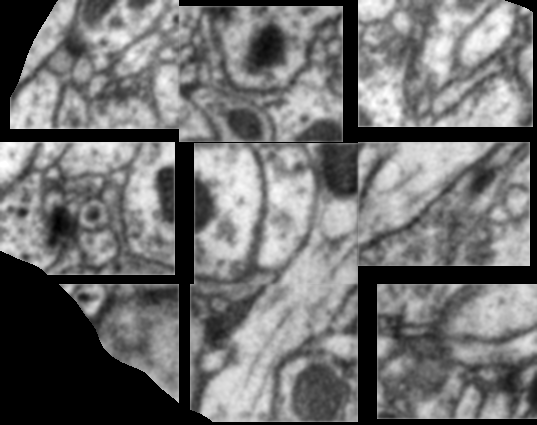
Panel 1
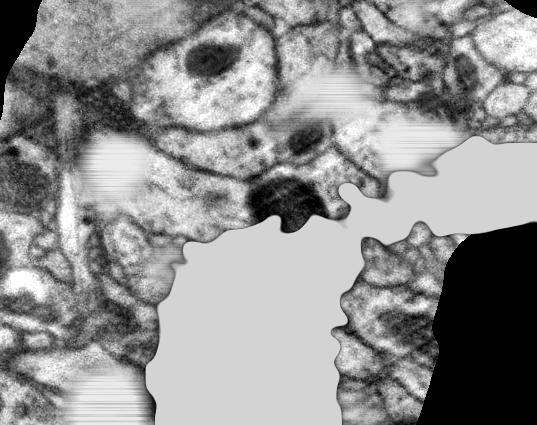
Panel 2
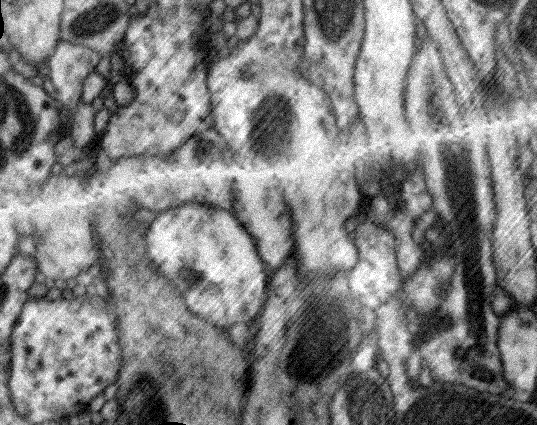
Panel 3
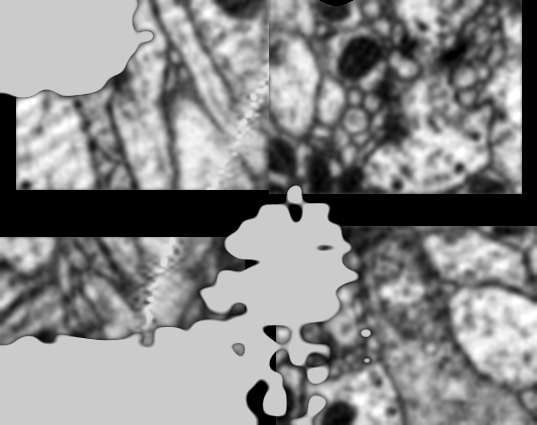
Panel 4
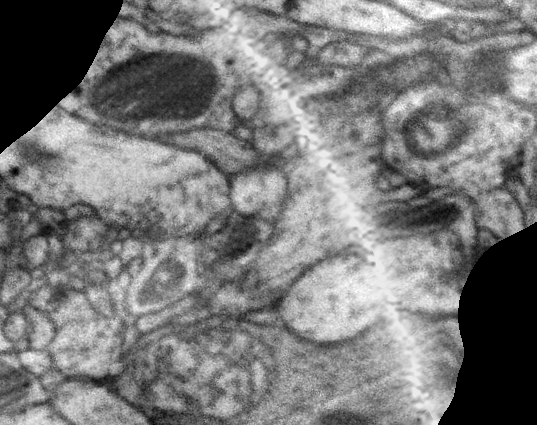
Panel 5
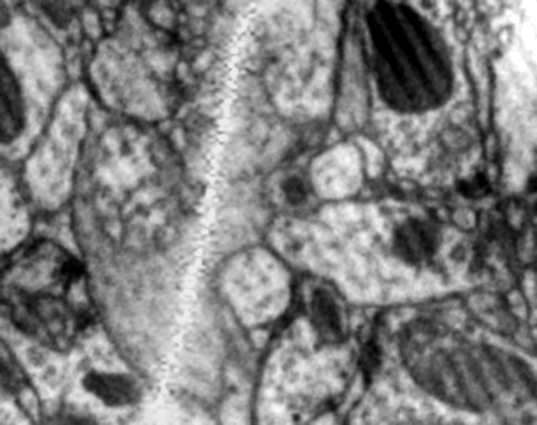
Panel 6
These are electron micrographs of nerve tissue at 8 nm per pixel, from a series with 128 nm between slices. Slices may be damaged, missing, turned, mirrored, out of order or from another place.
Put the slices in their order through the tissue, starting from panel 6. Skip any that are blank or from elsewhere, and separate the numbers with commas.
6, 5, 4, 3, 2, 1

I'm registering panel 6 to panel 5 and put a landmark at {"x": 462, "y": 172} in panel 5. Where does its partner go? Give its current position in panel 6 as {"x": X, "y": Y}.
{"x": 394, "y": 383}

